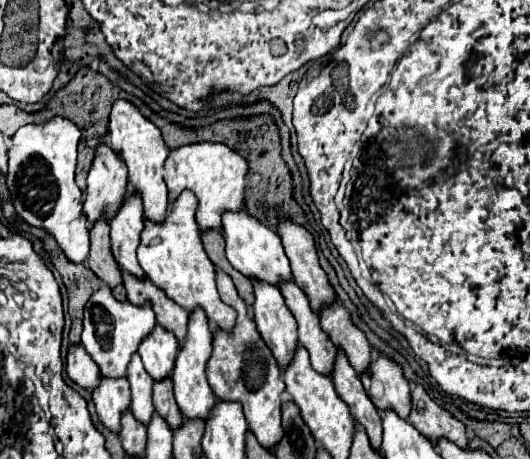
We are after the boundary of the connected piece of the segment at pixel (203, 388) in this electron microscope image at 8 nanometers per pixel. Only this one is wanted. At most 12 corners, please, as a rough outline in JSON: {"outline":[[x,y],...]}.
{"outline":[[203,309],[189,315],[173,387],[183,417],[205,421],[215,395],[207,383],[213,333]]}

